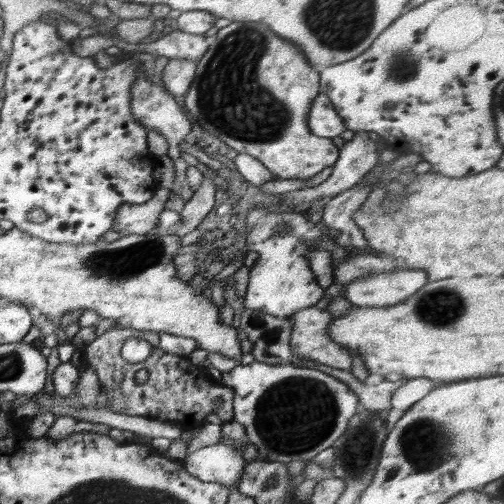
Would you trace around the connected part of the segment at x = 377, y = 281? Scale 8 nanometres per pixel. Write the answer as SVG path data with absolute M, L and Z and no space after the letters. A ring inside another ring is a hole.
M404 268L356 278L344 284L342 297L356 307L392 306L418 292L426 282L428 278L424 270Z

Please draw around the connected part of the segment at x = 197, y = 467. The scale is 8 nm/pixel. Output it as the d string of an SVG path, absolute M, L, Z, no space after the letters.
M226 442L200 448L192 454L186 454L182 460L189 474L202 482L220 482L230 492L234 492L237 483L243 478L246 462L242 451L236 445Z

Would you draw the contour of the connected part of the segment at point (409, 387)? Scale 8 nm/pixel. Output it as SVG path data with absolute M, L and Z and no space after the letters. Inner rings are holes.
M412 378L408 380L402 388L397 388L392 394L391 407L386 413L385 424L390 431L398 422L398 419L404 415L418 400L421 400L438 386L438 382L430 378Z

